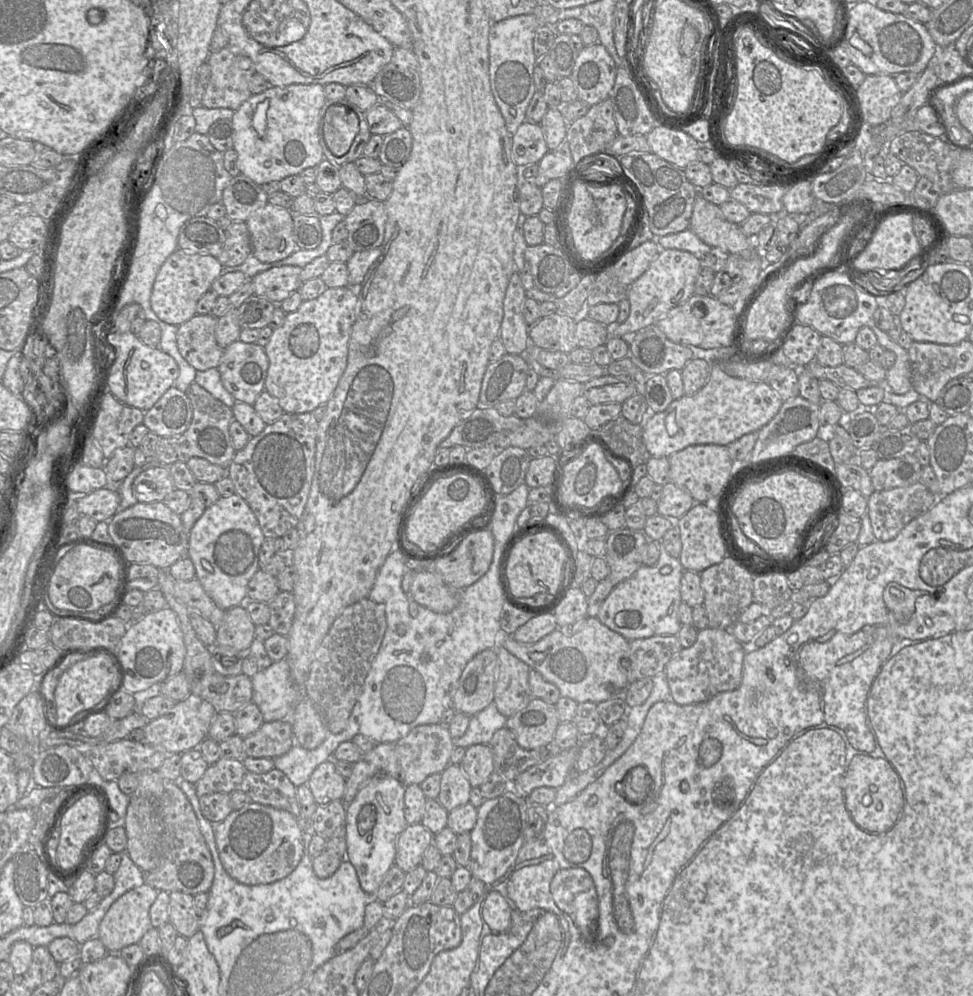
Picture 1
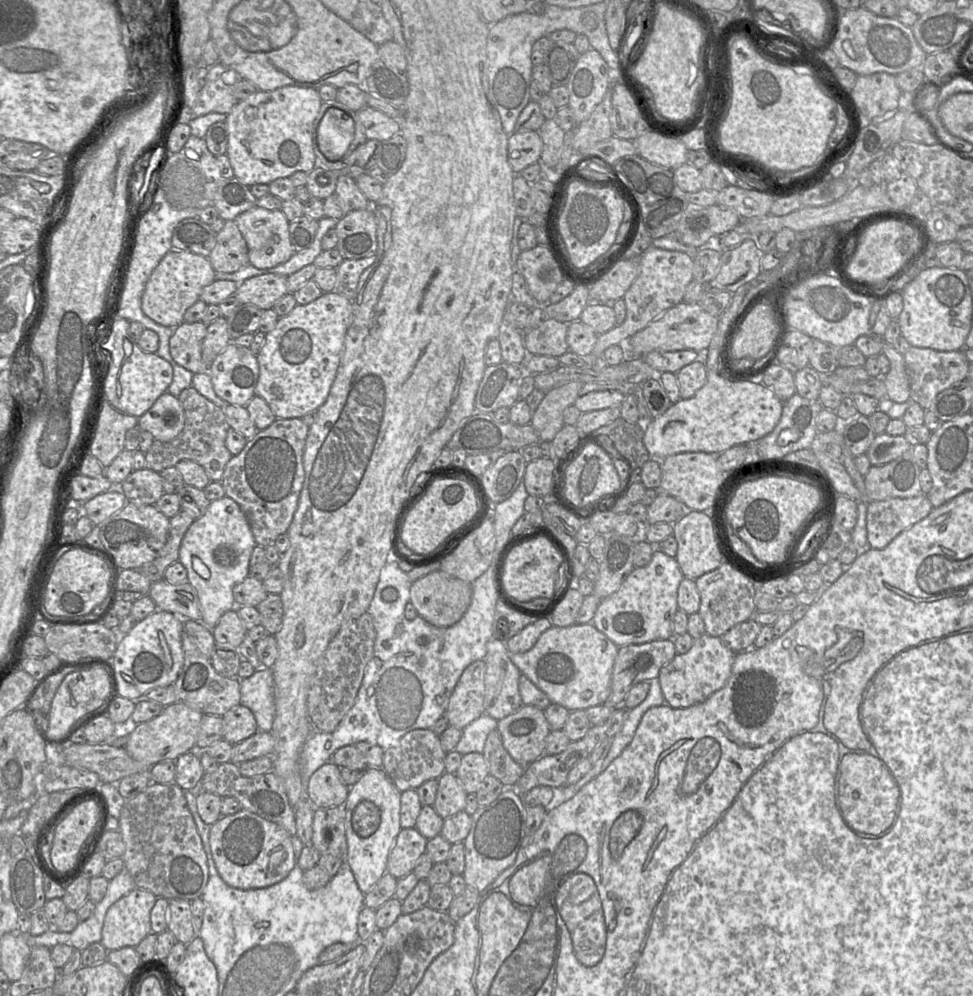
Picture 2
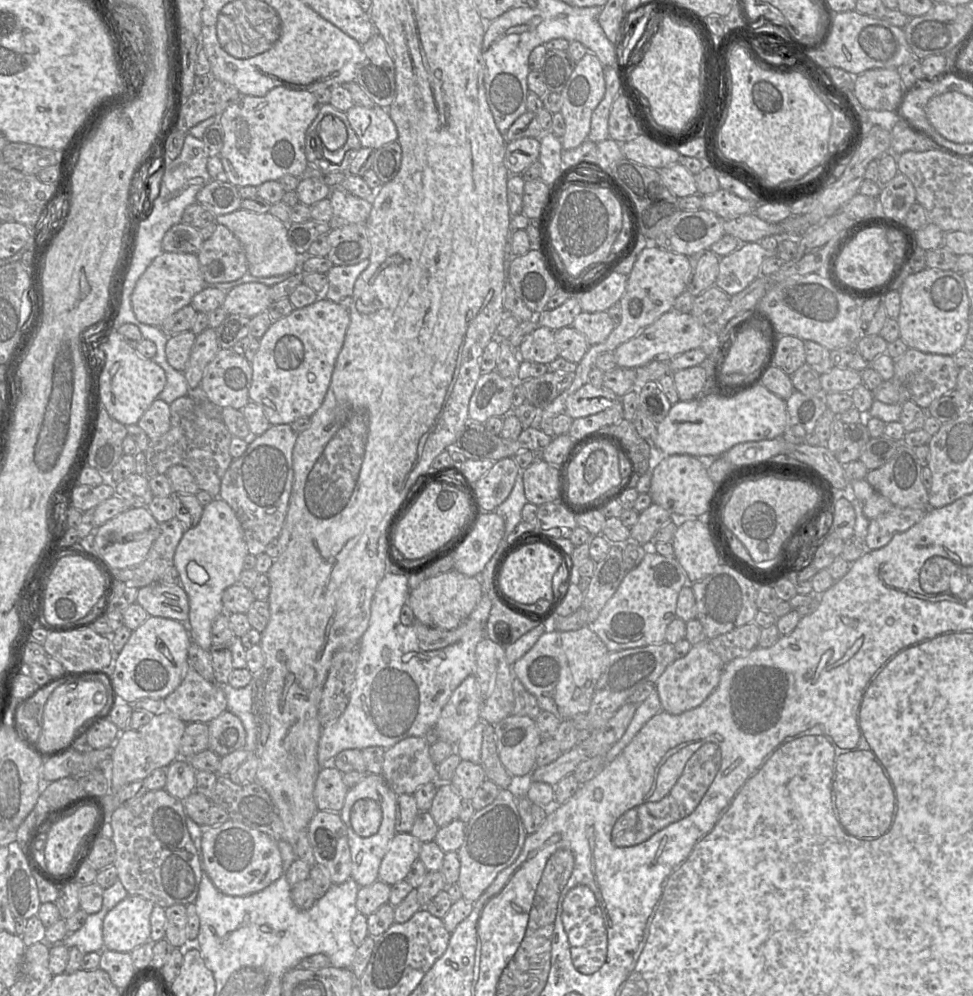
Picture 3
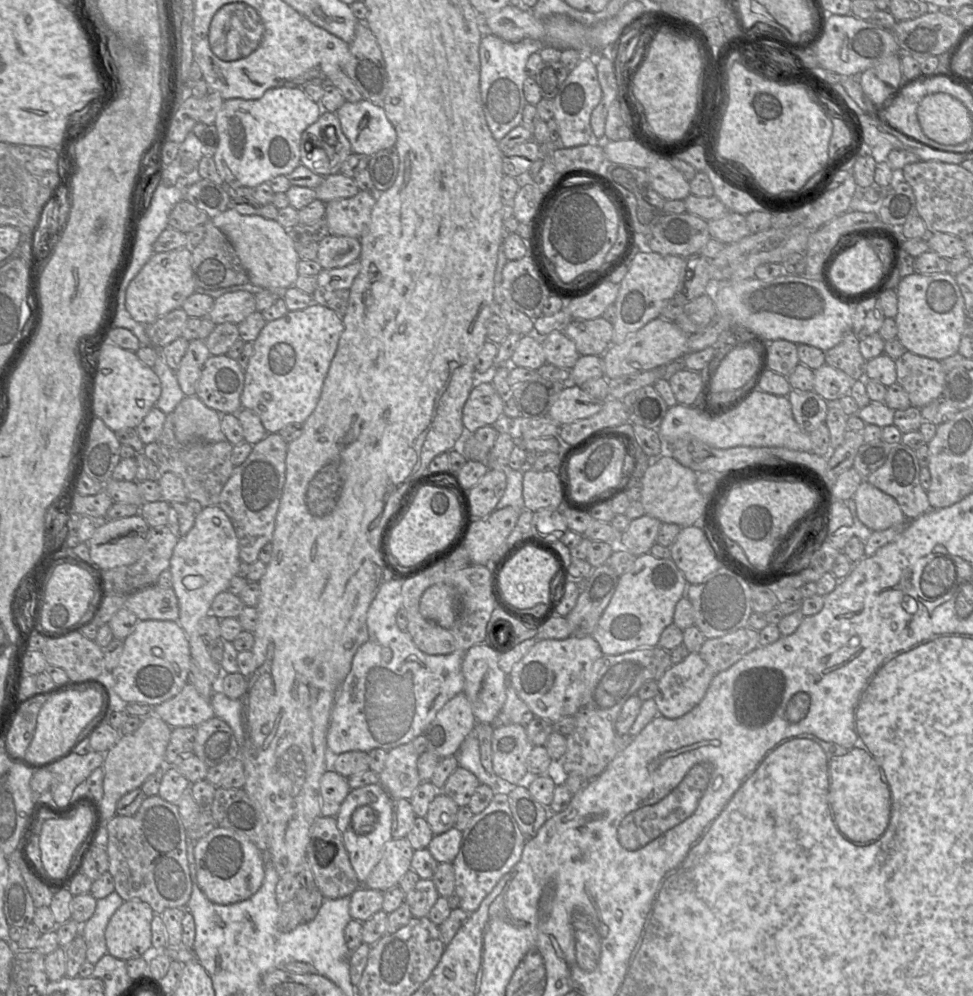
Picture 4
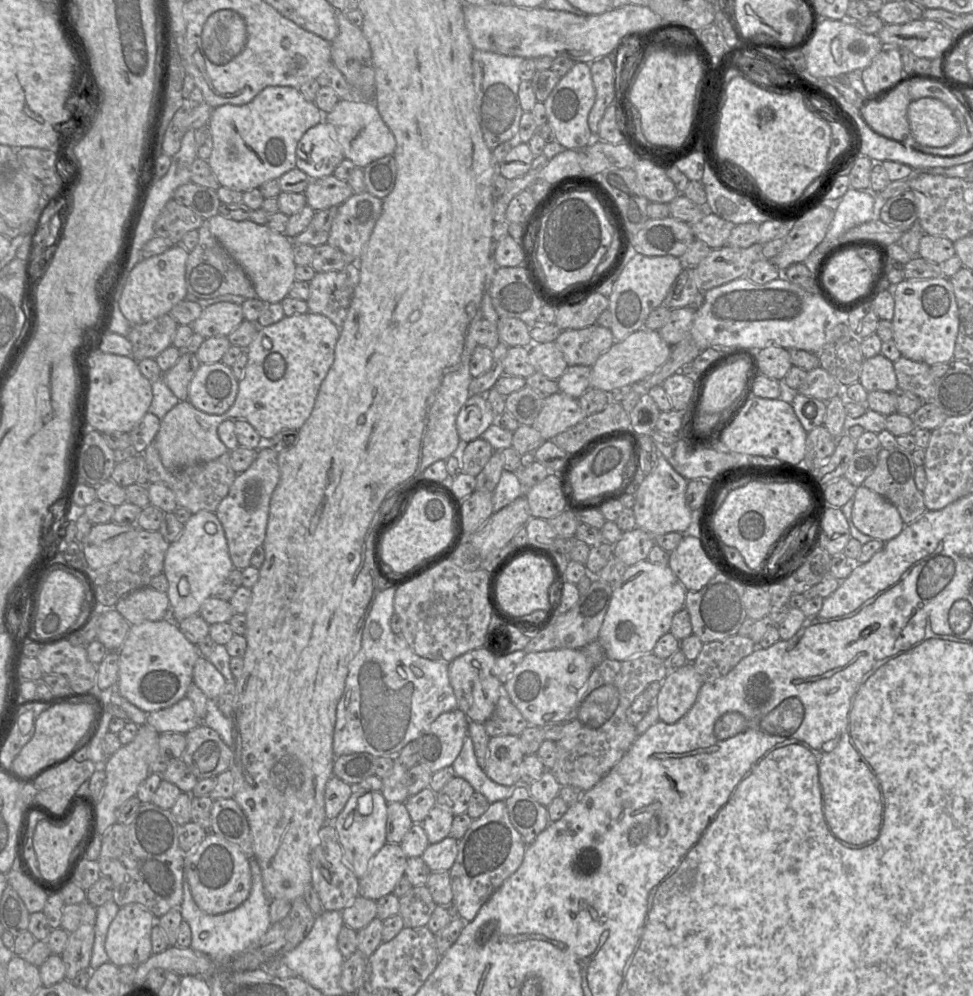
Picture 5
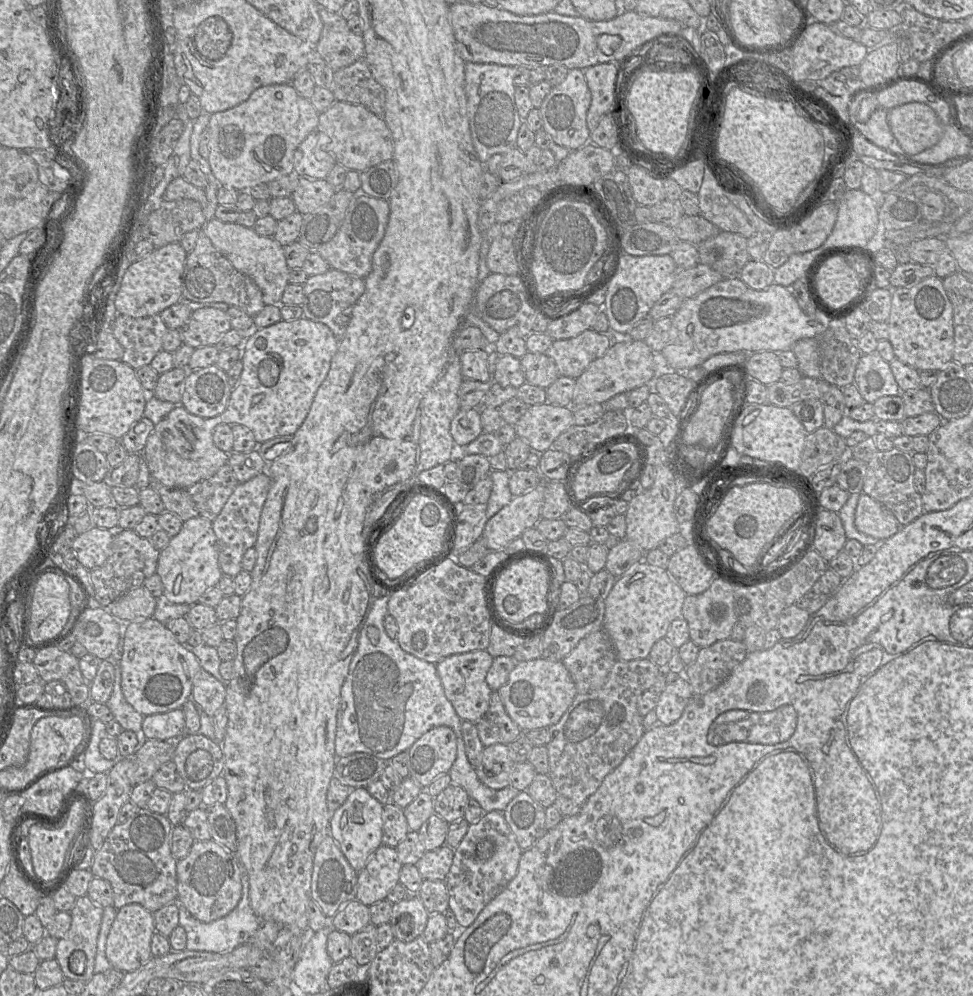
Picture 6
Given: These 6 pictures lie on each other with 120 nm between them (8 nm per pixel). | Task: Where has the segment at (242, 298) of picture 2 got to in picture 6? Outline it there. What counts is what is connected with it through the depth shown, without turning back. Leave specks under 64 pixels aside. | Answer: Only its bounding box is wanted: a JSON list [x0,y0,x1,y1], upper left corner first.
[180,307,231,349]

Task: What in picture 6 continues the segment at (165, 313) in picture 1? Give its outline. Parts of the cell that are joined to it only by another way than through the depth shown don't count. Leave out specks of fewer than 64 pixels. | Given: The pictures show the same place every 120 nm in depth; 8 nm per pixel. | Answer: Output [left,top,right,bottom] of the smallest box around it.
[115,242,187,318]

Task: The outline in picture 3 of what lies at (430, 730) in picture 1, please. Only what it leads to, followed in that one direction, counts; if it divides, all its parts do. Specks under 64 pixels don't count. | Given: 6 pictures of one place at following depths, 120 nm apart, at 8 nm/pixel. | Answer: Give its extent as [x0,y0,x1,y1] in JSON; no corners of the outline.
[382,737,437,794]

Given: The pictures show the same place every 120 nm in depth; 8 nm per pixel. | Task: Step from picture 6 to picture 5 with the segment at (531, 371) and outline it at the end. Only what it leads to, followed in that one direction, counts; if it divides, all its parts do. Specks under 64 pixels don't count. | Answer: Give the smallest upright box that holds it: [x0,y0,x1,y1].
[529,341,568,380]

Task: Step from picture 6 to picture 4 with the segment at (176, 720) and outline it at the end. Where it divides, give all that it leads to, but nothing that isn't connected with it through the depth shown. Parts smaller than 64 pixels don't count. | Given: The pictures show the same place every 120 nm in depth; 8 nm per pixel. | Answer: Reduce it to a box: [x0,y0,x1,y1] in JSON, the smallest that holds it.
[152,682,214,728]

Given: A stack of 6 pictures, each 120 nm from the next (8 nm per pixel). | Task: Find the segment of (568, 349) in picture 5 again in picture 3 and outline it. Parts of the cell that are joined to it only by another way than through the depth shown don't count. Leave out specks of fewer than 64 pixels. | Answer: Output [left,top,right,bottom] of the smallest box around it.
[571,311,615,346]

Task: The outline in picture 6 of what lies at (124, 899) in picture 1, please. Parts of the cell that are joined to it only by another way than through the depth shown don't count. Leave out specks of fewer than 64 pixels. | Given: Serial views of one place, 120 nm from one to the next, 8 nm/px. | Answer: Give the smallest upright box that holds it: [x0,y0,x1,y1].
[106,904,155,973]

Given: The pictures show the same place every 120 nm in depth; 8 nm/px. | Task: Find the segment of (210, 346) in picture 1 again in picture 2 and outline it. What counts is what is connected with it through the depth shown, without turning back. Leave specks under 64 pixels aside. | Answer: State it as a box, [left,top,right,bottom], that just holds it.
[169,321,208,374]

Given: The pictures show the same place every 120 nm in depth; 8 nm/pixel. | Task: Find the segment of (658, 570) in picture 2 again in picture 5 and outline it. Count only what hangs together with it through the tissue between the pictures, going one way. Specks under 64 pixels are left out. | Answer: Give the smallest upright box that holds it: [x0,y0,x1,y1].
[598,559,686,661]

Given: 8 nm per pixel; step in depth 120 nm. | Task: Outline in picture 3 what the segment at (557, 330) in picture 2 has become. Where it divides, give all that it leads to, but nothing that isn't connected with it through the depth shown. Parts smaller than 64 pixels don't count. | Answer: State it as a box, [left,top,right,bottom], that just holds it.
[518,326,559,364]

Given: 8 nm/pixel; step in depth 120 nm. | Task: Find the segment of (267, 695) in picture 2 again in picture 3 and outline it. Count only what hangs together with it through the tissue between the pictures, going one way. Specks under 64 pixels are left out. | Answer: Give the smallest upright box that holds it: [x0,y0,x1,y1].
[220,679,256,752]

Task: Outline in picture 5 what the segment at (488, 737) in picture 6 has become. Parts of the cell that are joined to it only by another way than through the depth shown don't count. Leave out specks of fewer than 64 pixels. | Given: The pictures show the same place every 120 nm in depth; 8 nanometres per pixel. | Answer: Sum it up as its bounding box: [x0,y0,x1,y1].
[484,684,529,737]

